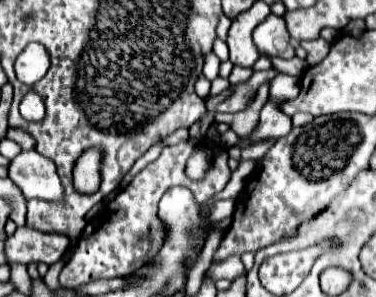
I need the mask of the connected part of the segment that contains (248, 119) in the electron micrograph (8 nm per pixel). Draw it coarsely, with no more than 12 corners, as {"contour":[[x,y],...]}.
{"contour":[[263,83],[241,113],[215,119],[227,123],[239,137],[245,137],[259,121],[259,111],[267,101],[269,83]]}

